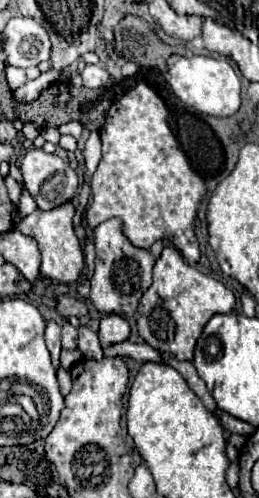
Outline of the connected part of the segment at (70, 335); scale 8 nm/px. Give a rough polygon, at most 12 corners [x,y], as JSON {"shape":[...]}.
{"shape":[[62,325],[62,347],[76,349],[78,331]]}

